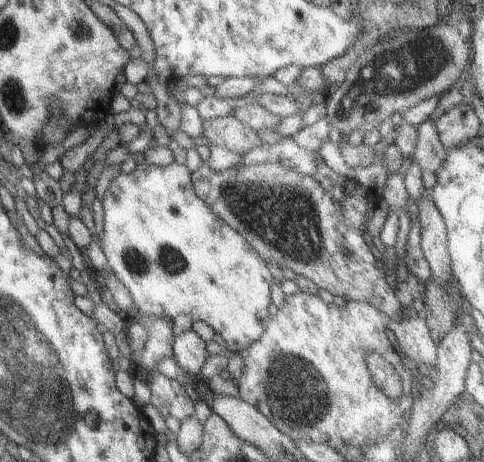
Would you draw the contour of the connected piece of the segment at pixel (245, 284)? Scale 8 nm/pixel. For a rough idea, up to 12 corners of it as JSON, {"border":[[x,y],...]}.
{"border":[[141,161],[101,200],[99,246],[133,310],[186,314],[229,352],[274,280],[195,196]]}

